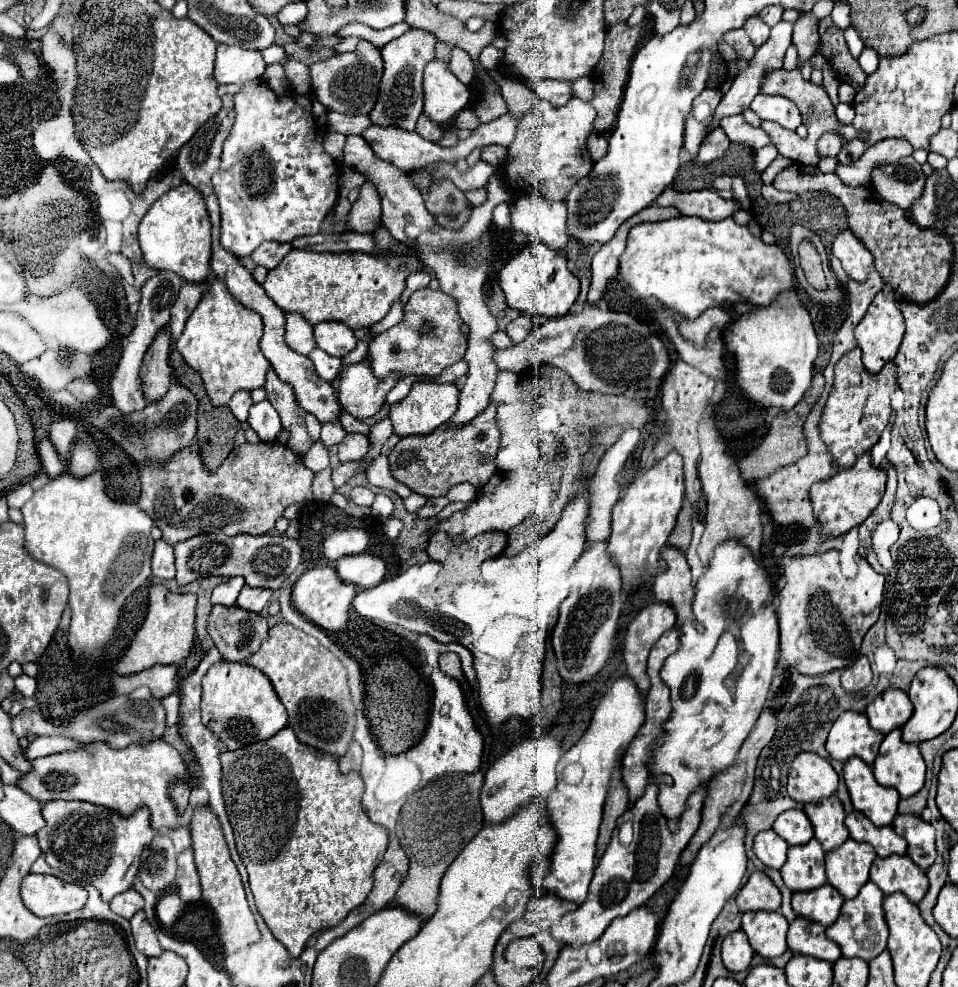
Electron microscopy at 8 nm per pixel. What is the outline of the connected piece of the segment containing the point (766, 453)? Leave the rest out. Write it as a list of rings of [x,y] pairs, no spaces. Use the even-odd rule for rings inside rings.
[[[816,373],[814,379],[812,379],[810,389],[804,393],[804,399],[800,399],[800,403],[796,403],[796,407],[792,407],[792,411],[782,411],[782,413],[778,413],[778,415],[774,417],[772,425],[770,425],[768,435],[766,435],[764,441],[760,443],[760,447],[756,447],[752,453],[748,453],[744,459],[738,461],[742,479],[744,479],[746,483],[764,479],[764,477],[772,475],[776,469],[794,465],[794,463],[798,463],[798,459],[804,457],[804,451],[808,451],[808,449],[806,449],[806,443],[804,443],[804,435],[802,435],[802,433],[804,433],[804,431],[802,431],[804,415],[808,415],[808,411],[812,409],[812,405],[818,401],[818,397],[820,397],[820,393],[822,393],[822,387],[824,387],[824,377],[822,377],[822,373]]]

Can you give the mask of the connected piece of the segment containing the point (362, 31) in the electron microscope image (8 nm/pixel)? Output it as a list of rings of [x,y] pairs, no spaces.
[[[352,23],[352,25],[344,27],[344,31],[342,31],[342,33],[338,33],[338,35],[340,35],[340,37],[350,37],[350,35],[360,35],[362,39],[370,41],[372,45],[376,45],[376,47],[382,47],[382,45],[390,43],[392,39],[396,39],[396,37],[400,37],[400,35],[404,35],[404,33],[408,31],[408,29],[412,29],[412,25],[408,25],[408,23],[400,23],[400,25],[392,25],[392,27],[384,29],[384,31],[374,31],[374,29],[366,27],[366,25],[360,25],[360,23]]]

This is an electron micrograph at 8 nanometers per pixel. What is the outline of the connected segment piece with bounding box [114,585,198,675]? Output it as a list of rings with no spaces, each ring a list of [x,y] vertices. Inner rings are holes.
[[[152,585],[146,621],[138,629],[124,657],[114,665],[114,673],[134,675],[154,665],[182,665],[194,647],[196,599],[198,597],[194,593],[170,593],[164,585]]]

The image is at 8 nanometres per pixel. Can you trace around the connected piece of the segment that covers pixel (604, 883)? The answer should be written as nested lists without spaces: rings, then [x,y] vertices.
[[[652,781],[652,783],[648,783],[644,795],[636,799],[632,809],[628,809],[618,819],[618,827],[626,821],[632,821],[634,839],[628,847],[624,847],[618,839],[618,827],[614,829],[612,841],[610,841],[602,861],[596,867],[596,875],[590,883],[586,901],[576,911],[566,913],[556,925],[552,925],[552,937],[558,943],[580,947],[584,943],[596,941],[604,933],[604,929],[612,923],[612,919],[624,917],[632,909],[640,907],[672,877],[680,853],[684,851],[684,847],[688,845],[688,841],[692,839],[692,835],[696,833],[696,829],[700,825],[700,811],[702,811],[702,801],[706,797],[706,789],[700,787],[698,791],[694,791],[690,795],[686,813],[682,815],[676,833],[672,833],[668,829],[668,823],[658,807],[656,797],[658,797],[658,785],[656,785],[656,781]]]

